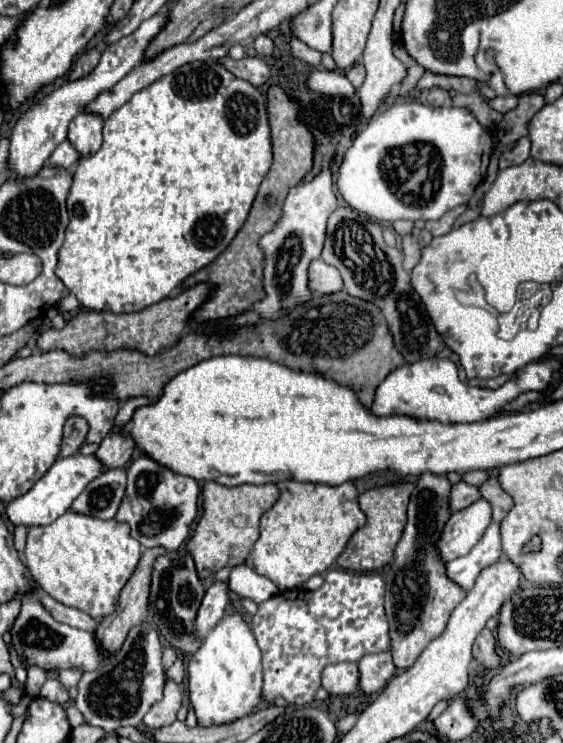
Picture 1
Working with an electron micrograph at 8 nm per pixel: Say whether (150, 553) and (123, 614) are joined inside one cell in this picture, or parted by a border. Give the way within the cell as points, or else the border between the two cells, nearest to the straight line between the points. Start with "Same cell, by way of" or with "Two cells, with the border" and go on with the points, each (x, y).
Same cell, by way of (137, 585)

